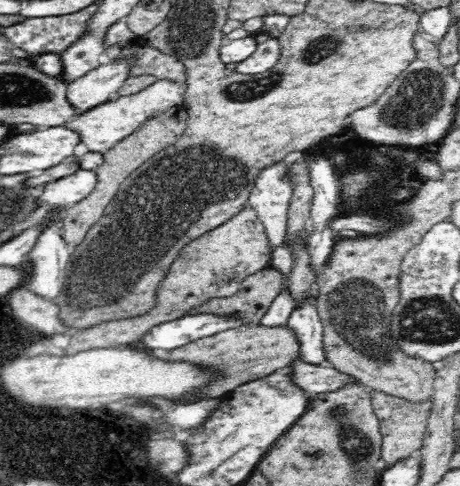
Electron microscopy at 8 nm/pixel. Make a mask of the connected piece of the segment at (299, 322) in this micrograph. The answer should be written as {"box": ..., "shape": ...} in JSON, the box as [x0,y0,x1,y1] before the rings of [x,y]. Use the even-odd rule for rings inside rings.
{"box":[287,295,326,366],"shape":[[[314,295],[296,306],[288,318],[287,325],[294,330],[298,338],[299,359],[322,366],[326,361],[323,342],[324,326],[316,309],[316,301],[317,297]]]}

